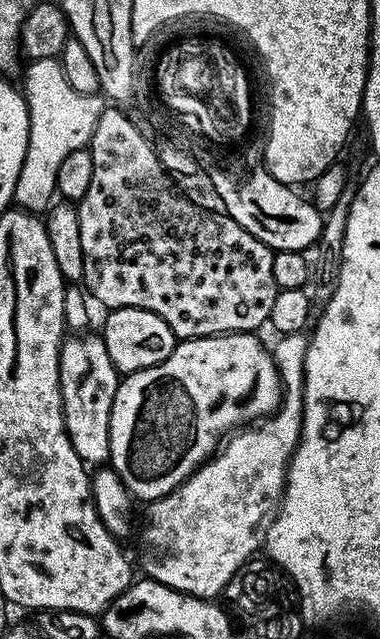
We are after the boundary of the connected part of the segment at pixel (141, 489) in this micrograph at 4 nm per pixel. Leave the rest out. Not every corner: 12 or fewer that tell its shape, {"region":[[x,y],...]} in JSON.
{"region":[[253,332],[119,380],[109,464],[143,503],[281,402]]}

